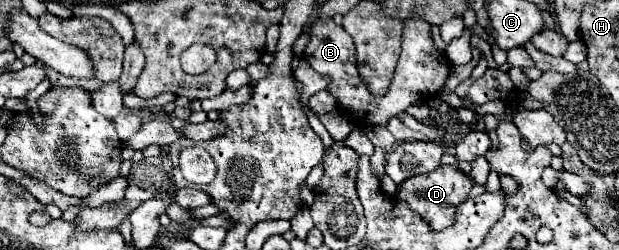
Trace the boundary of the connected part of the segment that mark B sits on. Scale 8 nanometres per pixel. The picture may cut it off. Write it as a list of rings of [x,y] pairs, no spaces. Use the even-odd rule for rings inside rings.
[[[405,19],[403,21],[403,41],[401,54],[393,75],[391,89],[385,97],[373,97],[369,89],[359,81],[359,71],[355,65],[355,45],[353,39],[345,33],[343,27],[329,21],[315,21],[311,25],[311,41],[305,49],[305,57],[309,65],[331,79],[327,91],[337,99],[339,109],[347,113],[355,125],[387,125],[387,121],[399,113],[403,113],[409,105],[421,101],[425,93],[433,97],[445,85],[449,75],[449,63],[445,55],[435,49],[431,39],[431,25],[423,19]],[[441,57],[441,61],[439,61]]]

